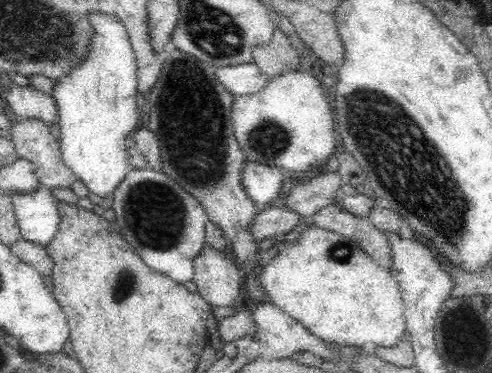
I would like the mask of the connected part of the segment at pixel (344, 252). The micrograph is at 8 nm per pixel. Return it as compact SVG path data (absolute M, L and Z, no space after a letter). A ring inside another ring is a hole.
M316 227L308 228L291 244L279 249L269 262L260 263L259 268L258 278L269 299L322 341L341 347L392 347L405 333L404 302L399 285L390 271L380 267L349 237Z

